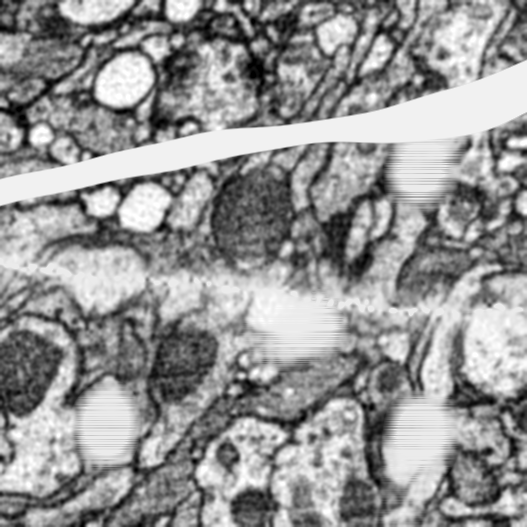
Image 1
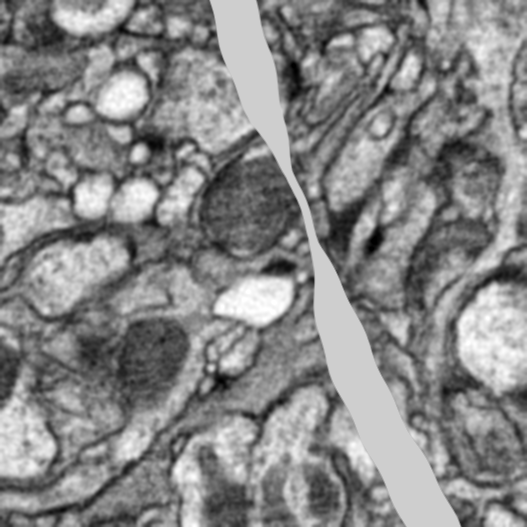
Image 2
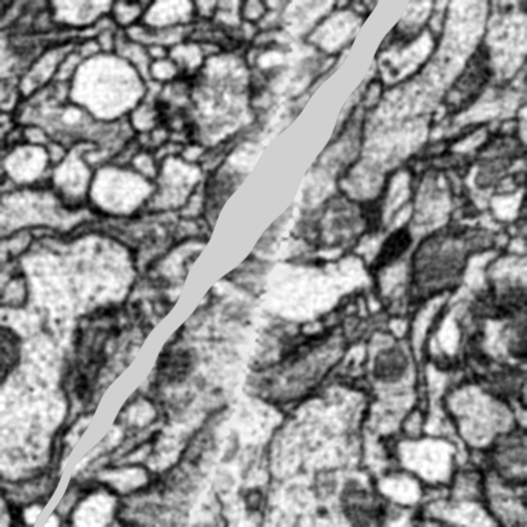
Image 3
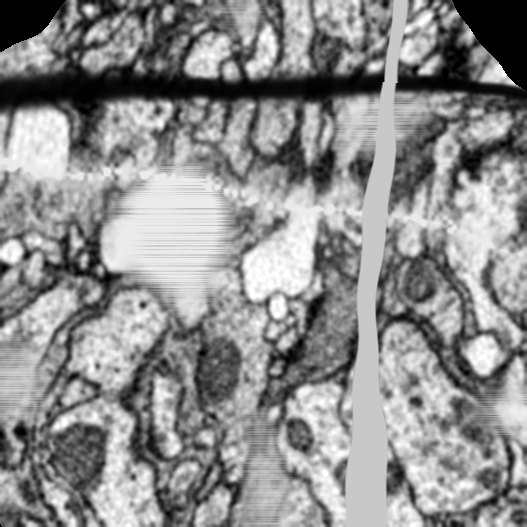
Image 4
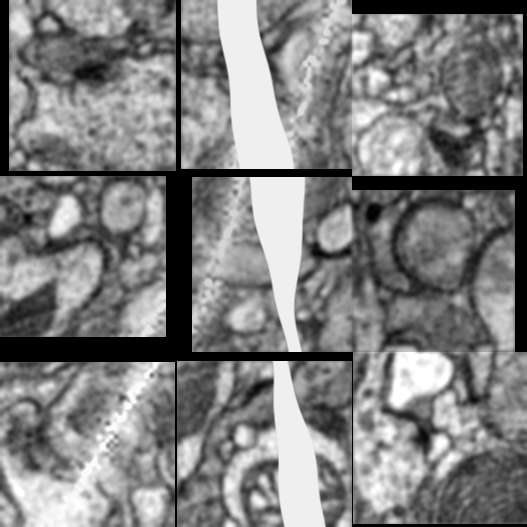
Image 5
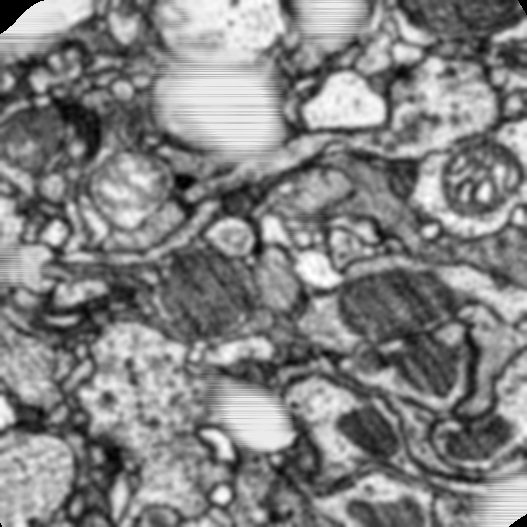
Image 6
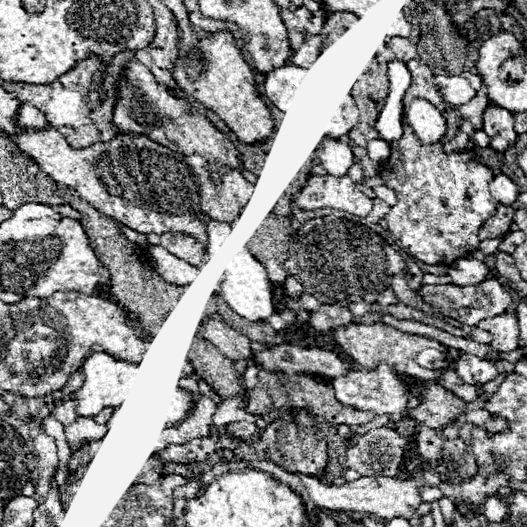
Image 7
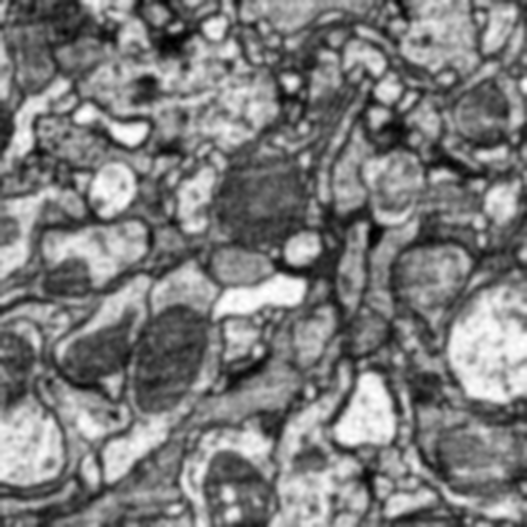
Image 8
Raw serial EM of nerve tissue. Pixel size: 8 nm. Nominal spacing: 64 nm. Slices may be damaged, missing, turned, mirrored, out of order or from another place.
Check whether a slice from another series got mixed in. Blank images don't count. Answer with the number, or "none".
none

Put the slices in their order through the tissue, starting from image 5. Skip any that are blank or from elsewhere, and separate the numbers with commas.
5, 6, 8, 7, 2, 1, 4, 3

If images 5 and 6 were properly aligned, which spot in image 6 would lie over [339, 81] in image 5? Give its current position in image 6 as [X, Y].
[95, 265]

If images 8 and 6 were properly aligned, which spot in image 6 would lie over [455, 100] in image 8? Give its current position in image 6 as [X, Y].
[29, 172]

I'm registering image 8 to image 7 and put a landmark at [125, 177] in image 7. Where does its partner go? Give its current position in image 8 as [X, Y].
[164, 380]

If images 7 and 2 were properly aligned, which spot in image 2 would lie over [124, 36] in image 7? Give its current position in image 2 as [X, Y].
[6, 359]

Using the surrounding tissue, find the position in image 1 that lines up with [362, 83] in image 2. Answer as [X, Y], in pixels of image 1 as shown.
[330, 76]

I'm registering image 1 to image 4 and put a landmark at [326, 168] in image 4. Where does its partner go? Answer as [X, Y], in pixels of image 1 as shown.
[364, 260]

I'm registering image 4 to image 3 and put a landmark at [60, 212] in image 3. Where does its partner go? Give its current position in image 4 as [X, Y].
[82, 297]

